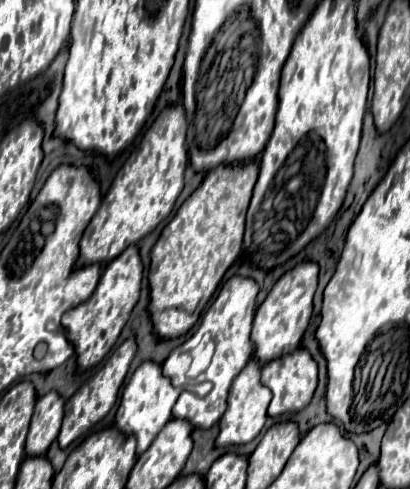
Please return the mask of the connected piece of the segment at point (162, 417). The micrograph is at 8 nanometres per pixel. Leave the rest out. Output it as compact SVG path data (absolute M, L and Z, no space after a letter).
M142 362L122 390L122 398L116 412L116 428L124 434L134 434L138 440L138 452L144 452L156 438L156 434L162 430L162 426L172 418L172 406L178 394L180 388L174 388L170 384L170 378L162 374L160 364Z

